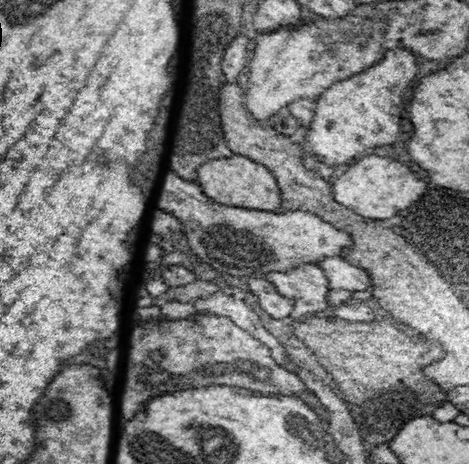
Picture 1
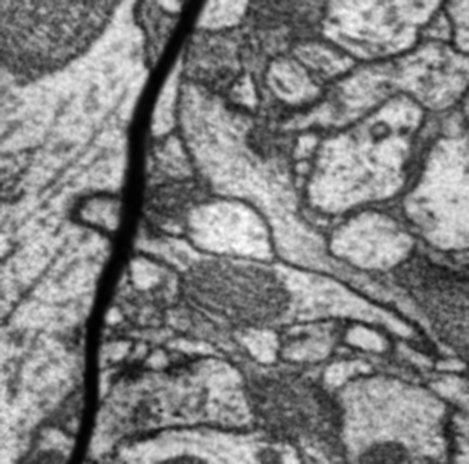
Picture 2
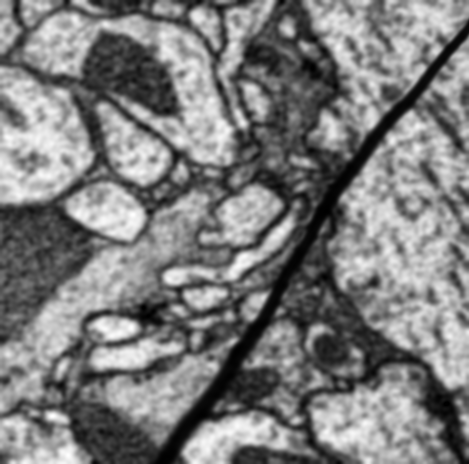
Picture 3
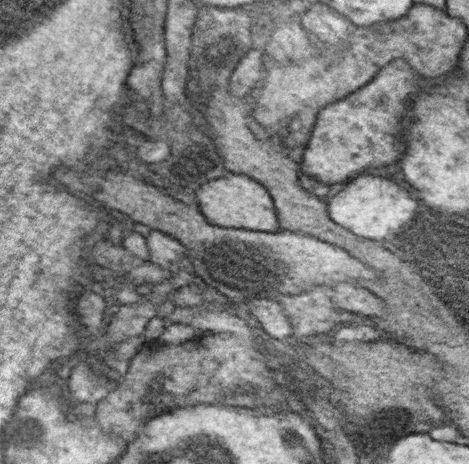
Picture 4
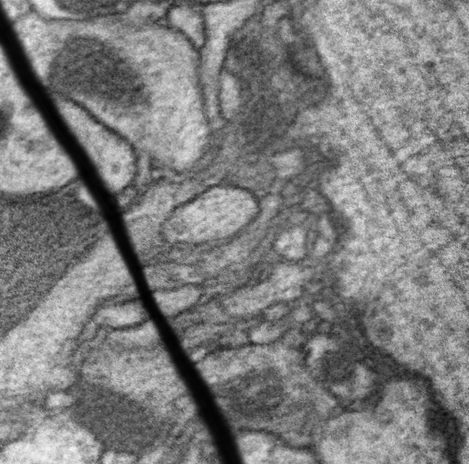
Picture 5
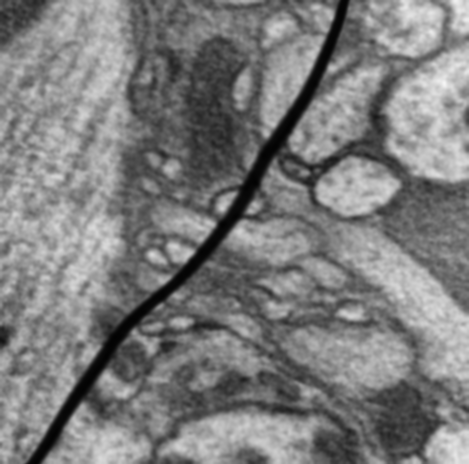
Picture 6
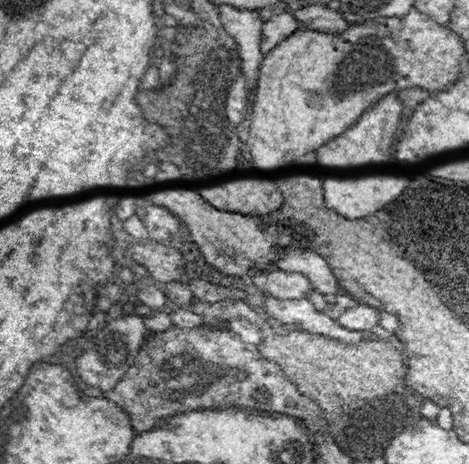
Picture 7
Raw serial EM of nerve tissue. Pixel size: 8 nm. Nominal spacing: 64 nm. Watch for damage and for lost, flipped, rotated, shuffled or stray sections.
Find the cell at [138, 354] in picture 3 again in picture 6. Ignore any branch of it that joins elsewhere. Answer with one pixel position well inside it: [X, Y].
[276, 310]

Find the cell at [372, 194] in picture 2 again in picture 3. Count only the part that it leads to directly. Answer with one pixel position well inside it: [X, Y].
[143, 159]

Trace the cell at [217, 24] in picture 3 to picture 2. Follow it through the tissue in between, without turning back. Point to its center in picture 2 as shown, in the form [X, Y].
[288, 79]

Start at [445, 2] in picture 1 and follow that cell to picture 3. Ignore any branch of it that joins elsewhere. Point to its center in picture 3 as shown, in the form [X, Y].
[161, 73]

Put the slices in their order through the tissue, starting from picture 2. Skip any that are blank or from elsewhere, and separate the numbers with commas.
2, 4, 1, 6, 7, 5, 3

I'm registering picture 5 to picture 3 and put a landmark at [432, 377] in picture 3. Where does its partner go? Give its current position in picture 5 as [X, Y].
[434, 389]

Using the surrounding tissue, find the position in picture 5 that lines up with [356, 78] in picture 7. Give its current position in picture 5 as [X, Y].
[95, 77]

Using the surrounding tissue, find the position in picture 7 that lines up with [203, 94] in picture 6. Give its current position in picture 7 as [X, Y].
[203, 102]

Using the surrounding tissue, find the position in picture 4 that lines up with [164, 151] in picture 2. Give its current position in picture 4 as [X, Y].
[177, 129]

